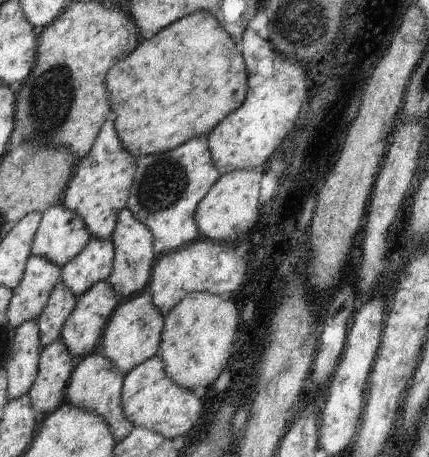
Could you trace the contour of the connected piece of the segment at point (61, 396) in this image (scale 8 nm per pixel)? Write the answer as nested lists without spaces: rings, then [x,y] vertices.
[[[61,339],[42,349],[38,378],[28,394],[34,408],[41,411],[41,416],[55,412],[65,402],[65,390],[67,390],[73,374],[73,354]]]

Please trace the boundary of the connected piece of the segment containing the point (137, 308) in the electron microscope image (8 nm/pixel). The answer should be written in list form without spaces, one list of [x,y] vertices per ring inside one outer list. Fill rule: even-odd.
[[[149,291],[136,297],[124,299],[115,309],[110,322],[107,323],[102,341],[105,355],[109,356],[118,366],[123,376],[127,376],[134,368],[159,356],[165,326],[166,317],[155,306],[154,298]]]

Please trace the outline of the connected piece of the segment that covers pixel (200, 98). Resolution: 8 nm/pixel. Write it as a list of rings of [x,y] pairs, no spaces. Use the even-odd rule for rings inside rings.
[[[197,11],[165,28],[155,38],[143,42],[127,60],[123,60],[111,70],[111,76],[107,80],[108,92],[111,94],[110,105],[117,114],[115,124],[119,138],[134,157],[164,153],[184,145],[195,137],[205,138],[227,115],[241,106],[248,90],[248,80],[245,80],[246,68],[243,68],[244,60],[239,58],[237,50],[233,58],[235,44],[229,36],[213,14]],[[197,56],[211,64],[211,68],[207,70],[205,66],[201,68],[201,72],[205,74],[195,74],[195,60],[199,60]]]

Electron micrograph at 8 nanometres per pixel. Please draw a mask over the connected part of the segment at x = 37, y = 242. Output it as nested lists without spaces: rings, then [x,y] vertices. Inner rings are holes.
[[[63,204],[55,205],[42,215],[42,224],[38,228],[38,234],[35,235],[32,254],[45,257],[63,268],[83,252],[92,238],[86,222],[79,216],[79,213],[71,212]]]

